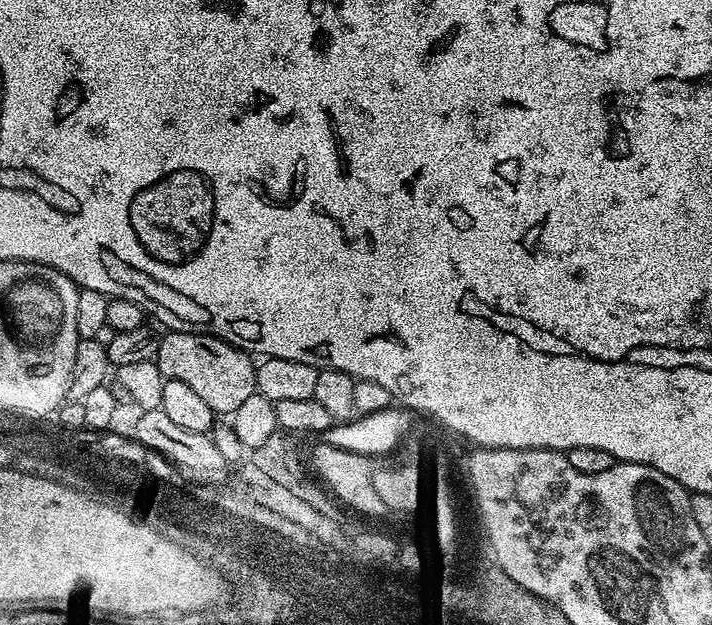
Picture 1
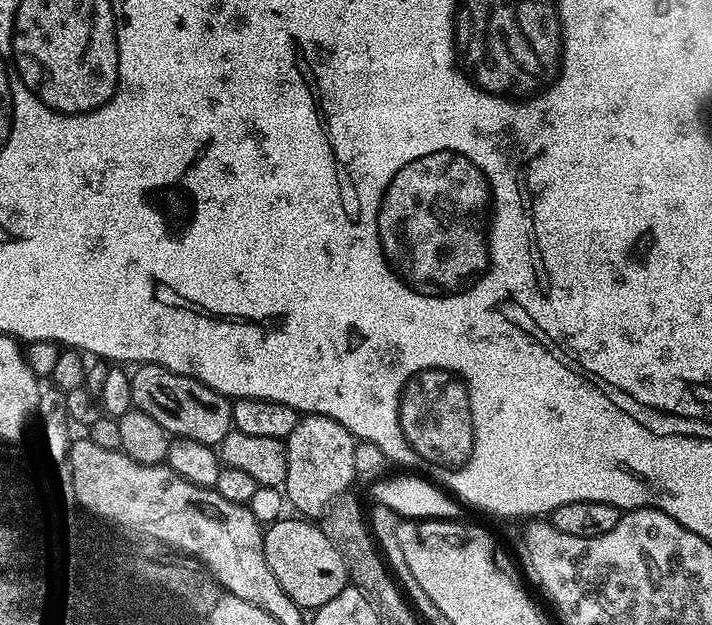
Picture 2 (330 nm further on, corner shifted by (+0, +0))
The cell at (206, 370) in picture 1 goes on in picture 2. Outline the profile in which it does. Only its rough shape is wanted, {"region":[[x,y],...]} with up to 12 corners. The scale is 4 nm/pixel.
{"region":[[157,364],[131,373],[132,407],[169,437],[218,446],[232,400]]}

